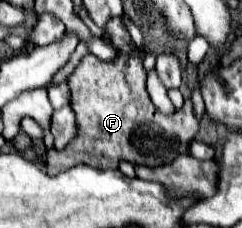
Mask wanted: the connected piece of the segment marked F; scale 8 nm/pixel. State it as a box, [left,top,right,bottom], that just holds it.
[47,44,199,176]

